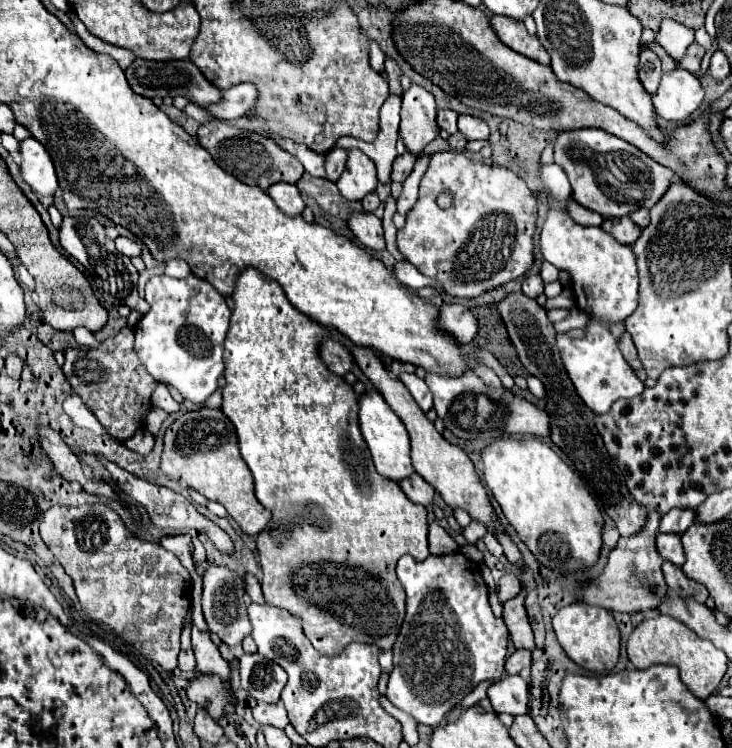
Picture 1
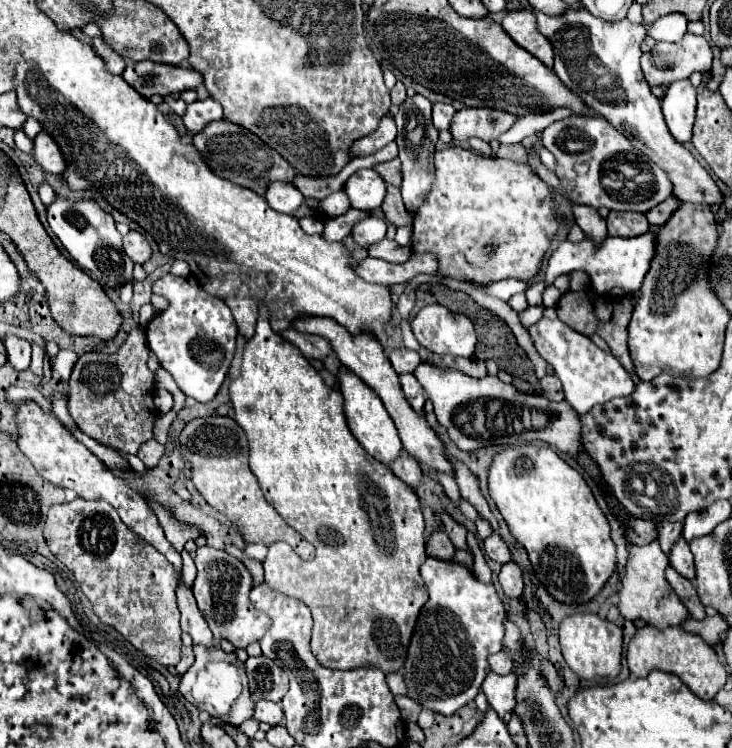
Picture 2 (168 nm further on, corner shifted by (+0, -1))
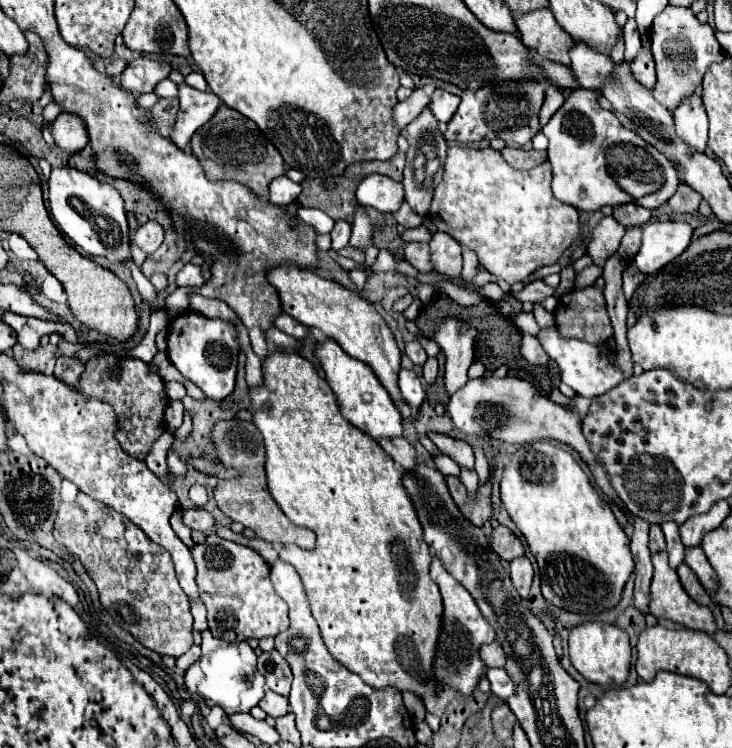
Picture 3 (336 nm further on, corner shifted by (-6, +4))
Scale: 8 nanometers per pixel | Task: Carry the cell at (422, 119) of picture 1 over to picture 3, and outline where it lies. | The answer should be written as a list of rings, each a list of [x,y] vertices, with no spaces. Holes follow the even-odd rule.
[[[427,107],[415,121],[411,121],[411,125],[407,125],[405,129],[407,141],[409,141],[409,151],[407,151],[407,165],[405,165],[405,173],[403,173],[403,187],[405,187],[405,201],[411,205],[411,209],[425,217],[429,213],[431,207],[431,199],[433,199],[433,191],[435,187],[441,183],[443,179],[443,163],[445,163],[445,139],[437,129],[437,119],[431,113],[431,109]],[[437,161],[435,167],[429,169],[429,163]]]

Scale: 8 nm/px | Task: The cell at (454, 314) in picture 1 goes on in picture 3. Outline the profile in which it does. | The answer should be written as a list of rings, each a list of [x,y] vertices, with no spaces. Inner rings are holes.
[[[453,317],[445,319],[435,333],[435,343],[445,351],[445,391],[451,397],[457,389],[467,383],[467,369],[473,363],[473,341],[477,331],[471,329],[467,321],[457,321]]]

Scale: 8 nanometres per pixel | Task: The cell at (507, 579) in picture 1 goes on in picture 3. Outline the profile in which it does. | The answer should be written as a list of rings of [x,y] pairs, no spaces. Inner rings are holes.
[[[517,557],[511,561],[511,581],[513,581],[513,587],[517,589],[517,593],[521,597],[527,597],[529,595],[529,587],[531,587],[531,581],[533,581],[533,567],[531,567],[531,561],[527,557]]]

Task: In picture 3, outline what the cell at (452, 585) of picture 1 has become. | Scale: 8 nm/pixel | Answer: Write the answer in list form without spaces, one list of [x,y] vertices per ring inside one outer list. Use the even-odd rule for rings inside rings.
[[[433,557],[433,563],[431,563],[431,579],[439,585],[441,597],[445,603],[443,627],[441,627],[441,637],[437,645],[437,657],[433,663],[435,677],[443,687],[455,687],[461,695],[471,695],[485,669],[483,661],[479,659],[479,647],[495,641],[495,631],[481,615],[471,593],[455,577],[451,577],[451,573],[445,571],[445,567],[437,557]]]

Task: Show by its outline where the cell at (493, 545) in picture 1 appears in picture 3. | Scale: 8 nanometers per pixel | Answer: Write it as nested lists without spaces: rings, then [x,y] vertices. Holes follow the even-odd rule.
[[[499,525],[497,529],[493,529],[491,547],[505,561],[511,561],[511,559],[523,555],[523,543],[507,527],[503,527],[503,525]]]

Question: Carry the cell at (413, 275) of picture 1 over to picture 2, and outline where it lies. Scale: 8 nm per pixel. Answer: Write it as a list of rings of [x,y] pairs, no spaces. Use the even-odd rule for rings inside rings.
[[[507,278],[507,280],[485,284],[485,288],[481,288],[481,290],[485,294],[489,294],[489,296],[495,296],[495,298],[501,298],[501,300],[509,300],[513,294],[525,292],[525,288],[527,288],[525,282],[515,280],[515,278]]]

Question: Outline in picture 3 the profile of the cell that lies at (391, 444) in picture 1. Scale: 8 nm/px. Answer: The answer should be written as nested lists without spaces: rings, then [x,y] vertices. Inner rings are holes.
[[[327,339],[323,343],[315,345],[315,355],[321,361],[321,367],[325,371],[327,383],[331,385],[341,415],[351,421],[355,427],[359,427],[363,433],[371,435],[373,439],[381,437],[397,437],[401,435],[401,413],[393,405],[387,389],[381,385],[377,375],[371,367],[367,367],[363,361],[357,361],[355,357],[347,355],[341,345],[335,345],[335,341]]]

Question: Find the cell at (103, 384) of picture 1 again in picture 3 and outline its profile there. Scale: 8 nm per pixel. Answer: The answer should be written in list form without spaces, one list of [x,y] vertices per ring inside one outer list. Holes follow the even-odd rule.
[[[113,355],[91,357],[79,379],[79,389],[83,395],[109,403],[119,417],[117,439],[121,447],[135,459],[145,459],[153,443],[165,431],[163,413],[169,405],[165,393],[165,383],[159,375],[149,371],[149,365],[141,359],[119,359]]]

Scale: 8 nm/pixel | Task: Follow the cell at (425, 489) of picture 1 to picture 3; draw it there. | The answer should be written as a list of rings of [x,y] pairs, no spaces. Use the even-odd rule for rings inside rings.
[[[383,437],[383,441],[377,441],[387,453],[389,457],[403,467],[405,471],[411,471],[417,457],[415,457],[415,449],[411,447],[411,443],[405,437]]]

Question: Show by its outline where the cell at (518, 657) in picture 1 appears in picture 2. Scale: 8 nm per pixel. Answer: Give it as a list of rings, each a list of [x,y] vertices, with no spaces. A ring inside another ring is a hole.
[[[501,650],[501,654],[493,654],[493,658],[489,656],[489,664],[491,664],[491,670],[495,674],[513,672],[513,658],[509,658],[509,654],[505,654],[503,650]]]

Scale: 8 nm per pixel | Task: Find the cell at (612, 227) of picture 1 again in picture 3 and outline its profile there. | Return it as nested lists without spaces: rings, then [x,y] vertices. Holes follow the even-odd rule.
[[[627,203],[627,205],[613,207],[613,217],[625,227],[635,227],[635,225],[645,225],[651,219],[651,211],[643,209],[641,205]]]

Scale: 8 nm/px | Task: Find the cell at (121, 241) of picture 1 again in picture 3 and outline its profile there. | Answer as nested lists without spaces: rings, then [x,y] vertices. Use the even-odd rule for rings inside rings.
[[[147,221],[137,229],[135,241],[147,255],[153,253],[163,243],[163,227],[157,221]]]

